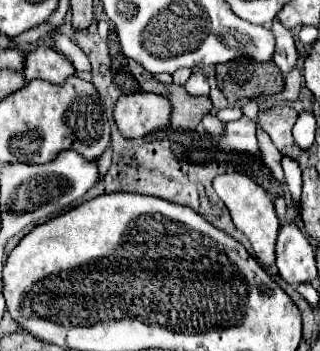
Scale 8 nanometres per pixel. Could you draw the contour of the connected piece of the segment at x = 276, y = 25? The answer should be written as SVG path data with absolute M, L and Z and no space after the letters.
M275 17L271 23L271 33L275 37L275 53L273 53L273 63L283 71L291 71L297 65L297 47L291 31L281 25L281 21Z

